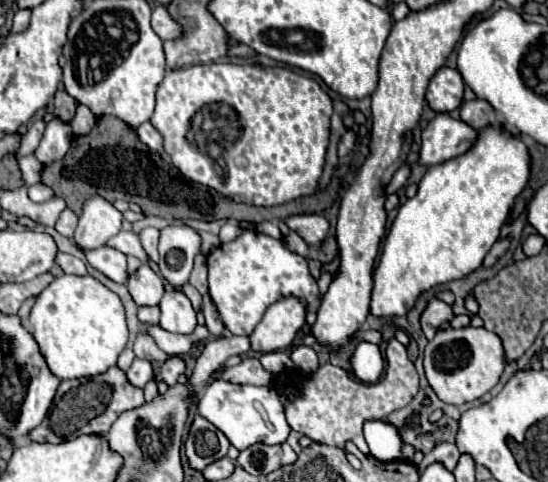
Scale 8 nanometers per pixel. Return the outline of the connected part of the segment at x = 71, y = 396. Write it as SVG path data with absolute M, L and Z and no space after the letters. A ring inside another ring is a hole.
M113 366L113 368L109 368L109 372L105 372L101 376L87 378L79 386L75 386L67 392L59 392L57 400L53 404L53 410L49 414L49 420L45 418L37 428L33 428L29 432L29 440L57 444L57 440L59 440L57 436L61 436L63 440L71 438L71 436L79 436L79 434L97 434L97 436L101 436L103 432L107 432L111 428L111 424L119 418L119 414L123 414L127 410L133 410L133 408L139 408L141 404L145 404L143 388L133 386L127 380L125 372L117 366ZM49 426L57 436L49 430Z

